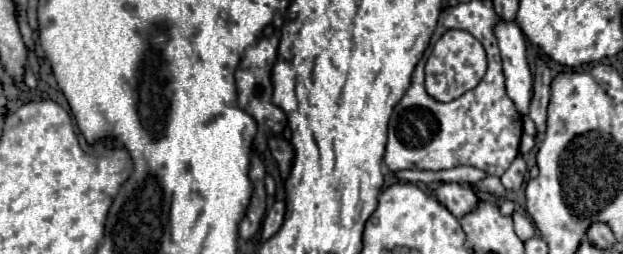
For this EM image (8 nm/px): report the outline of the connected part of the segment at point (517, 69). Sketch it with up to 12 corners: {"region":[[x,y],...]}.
{"region":[[502,20],[500,44],[506,92],[528,114],[532,74],[516,22]]}

